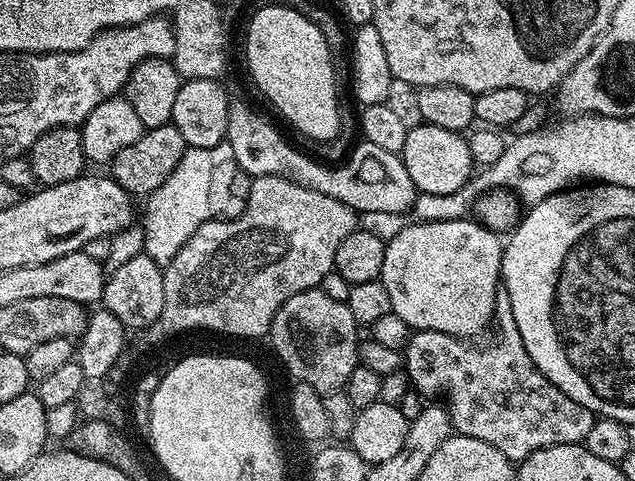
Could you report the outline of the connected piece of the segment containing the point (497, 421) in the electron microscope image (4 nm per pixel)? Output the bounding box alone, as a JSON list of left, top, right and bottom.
[403,285,596,461]

